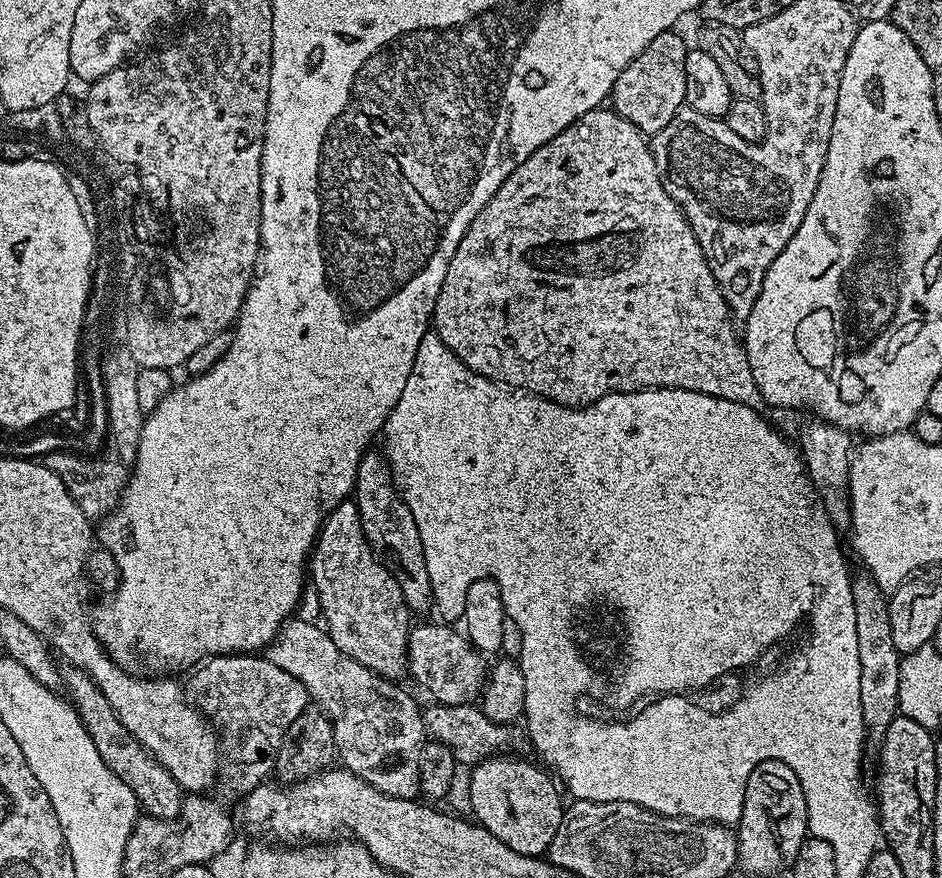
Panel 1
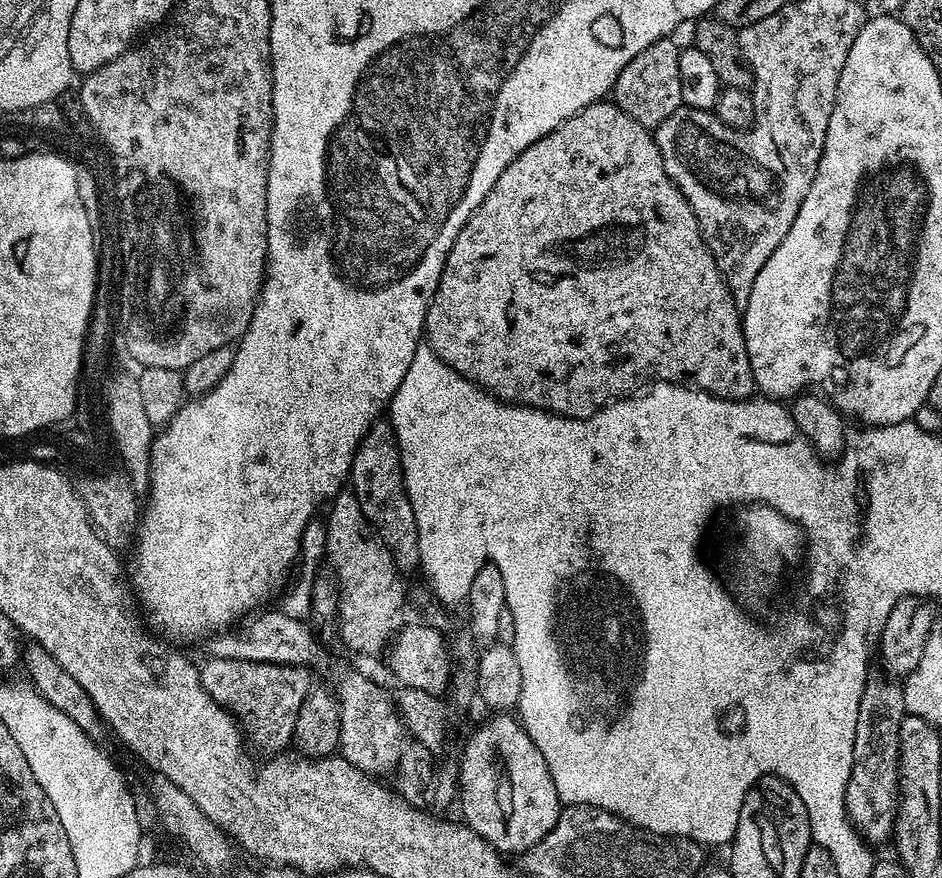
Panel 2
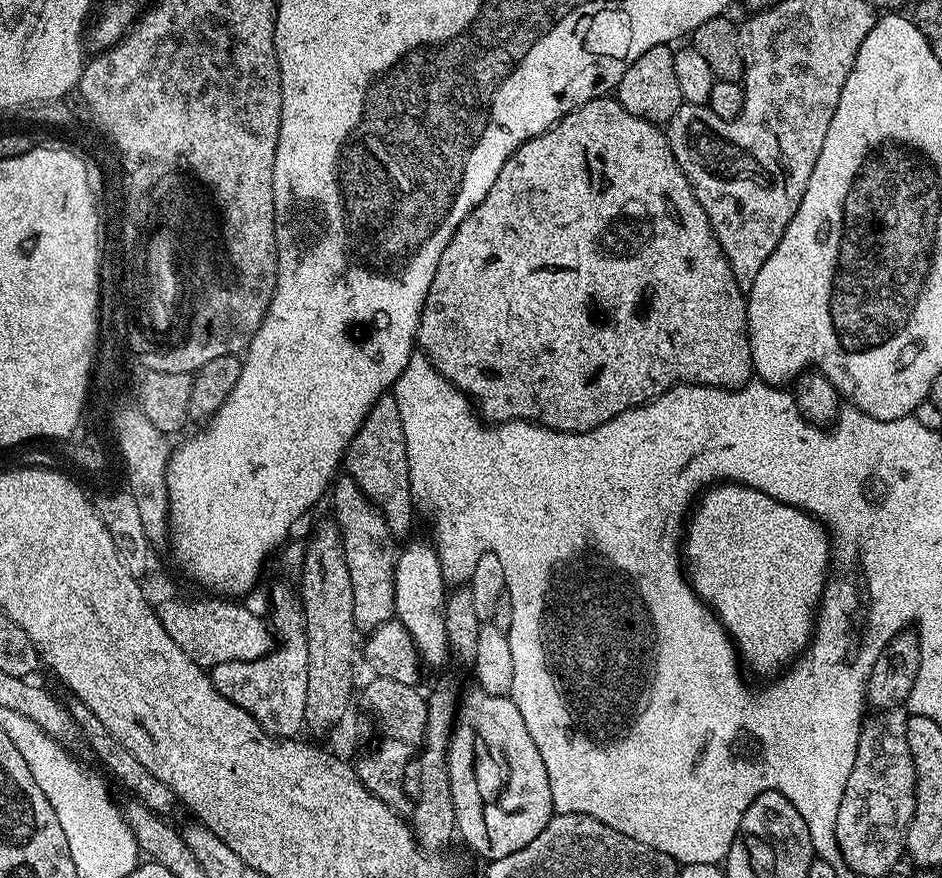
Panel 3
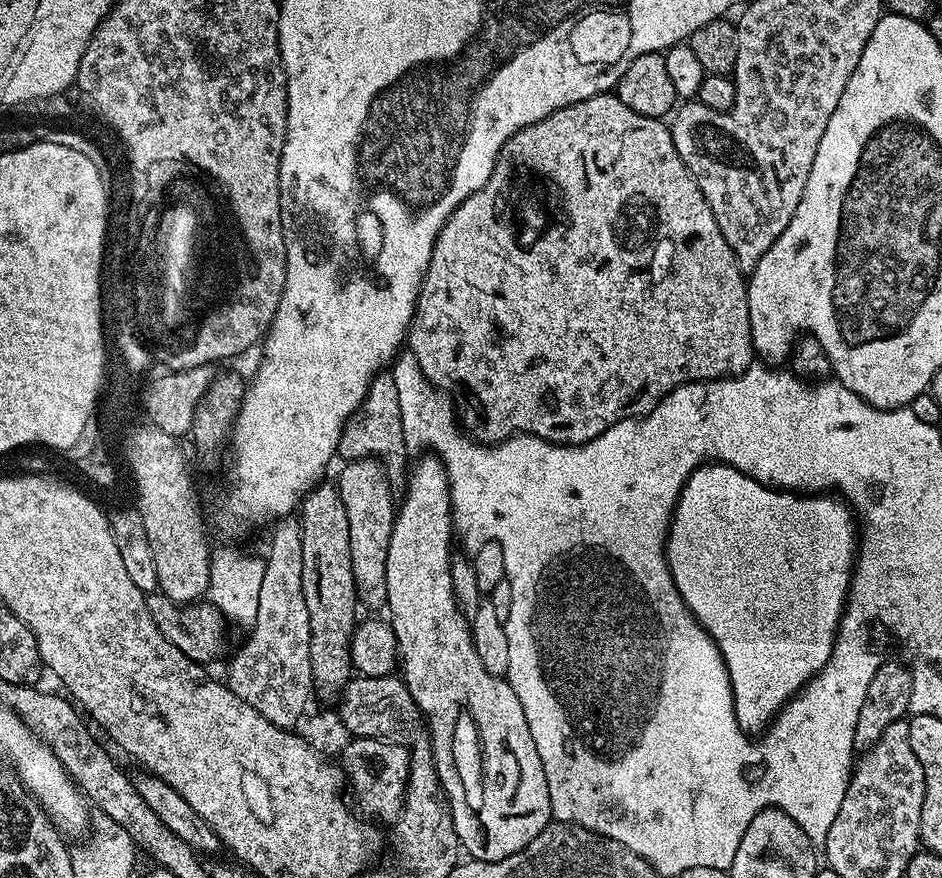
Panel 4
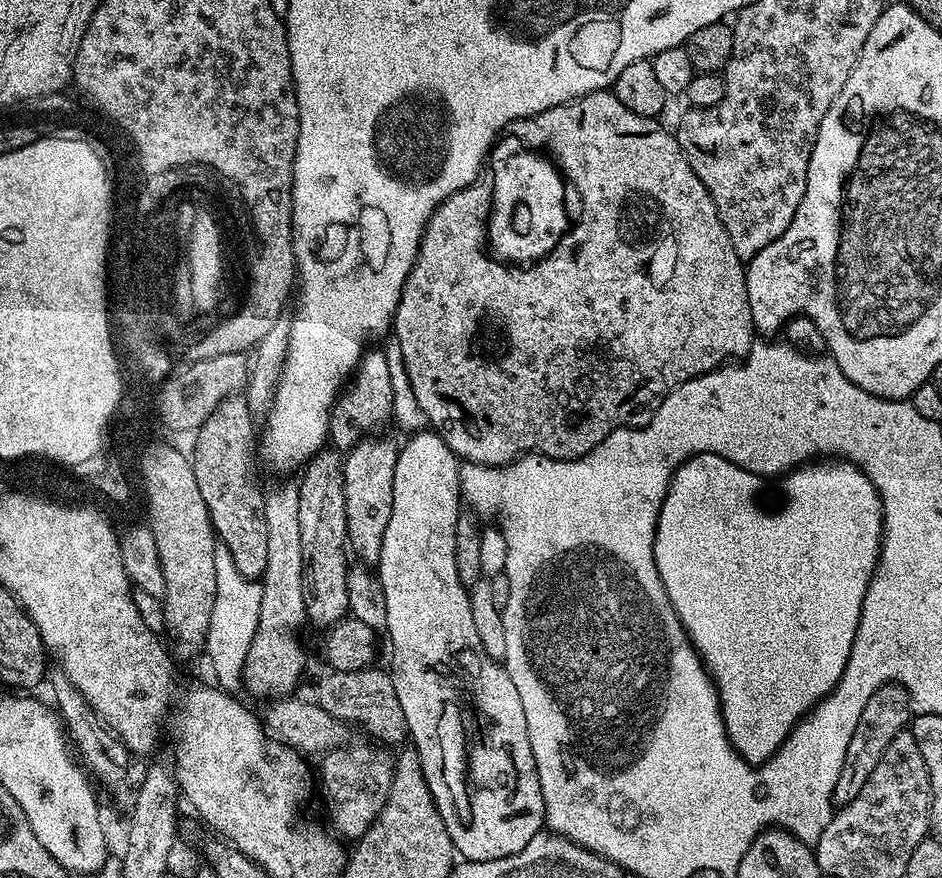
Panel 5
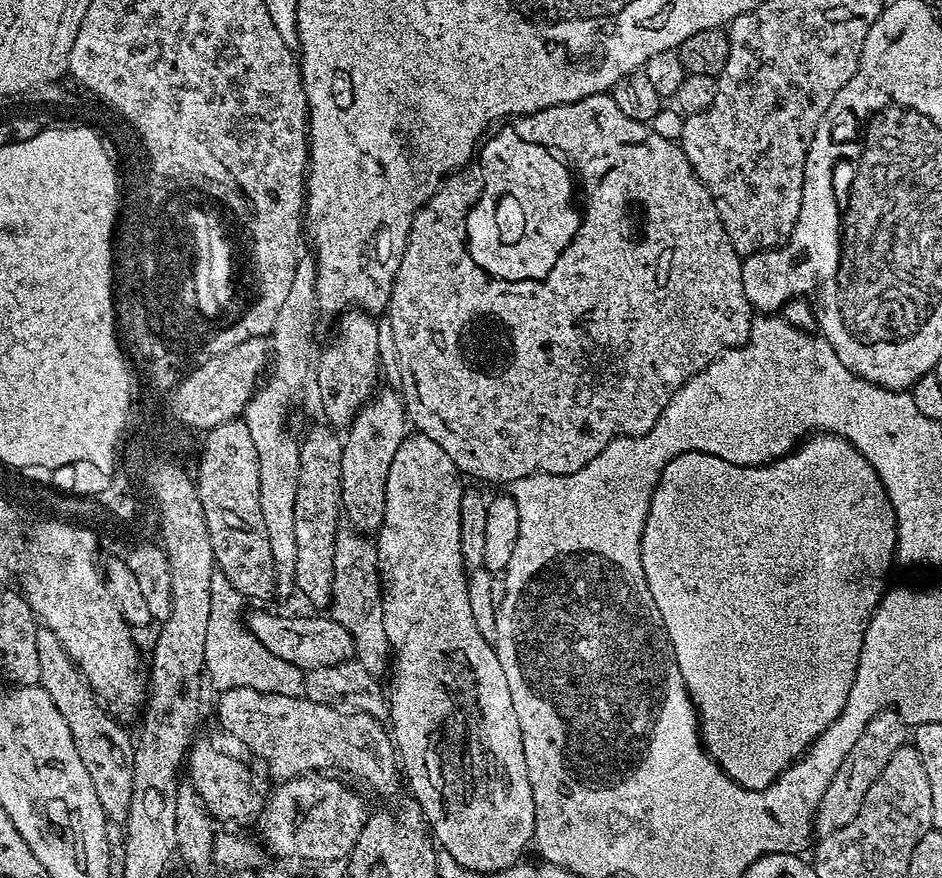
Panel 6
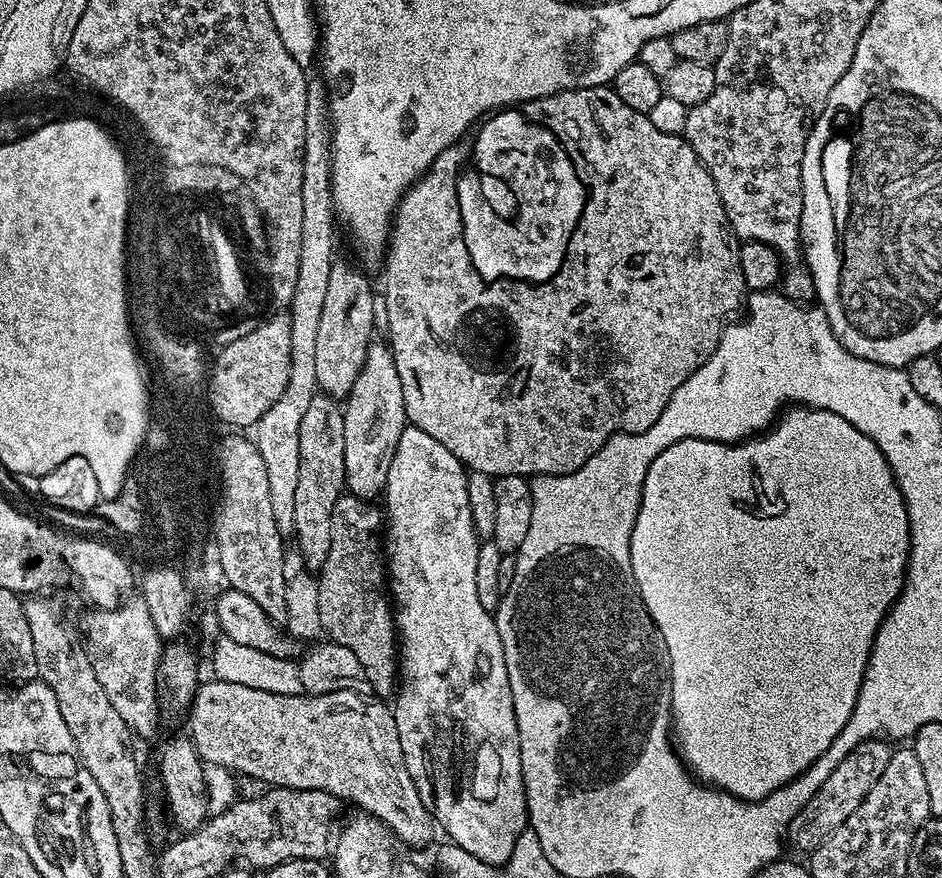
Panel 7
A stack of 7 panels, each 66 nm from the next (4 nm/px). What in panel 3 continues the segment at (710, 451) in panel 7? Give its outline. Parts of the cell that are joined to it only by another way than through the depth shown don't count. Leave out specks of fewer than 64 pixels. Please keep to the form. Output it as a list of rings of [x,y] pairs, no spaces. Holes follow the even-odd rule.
[[[721,482],[707,489],[695,501],[694,507],[691,509],[686,521],[686,535],[682,540],[682,564],[686,569],[686,579],[692,585],[692,589],[696,591],[696,595],[716,613],[716,616],[720,619],[720,623],[728,631],[733,644],[736,645],[739,659],[747,667],[749,664],[758,675],[768,676],[764,678],[775,677],[781,670],[787,669],[792,661],[801,655],[804,649],[812,643],[814,633],[812,611],[819,606],[820,599],[824,596],[824,583],[827,582],[828,576],[830,580],[830,533],[815,516],[804,512],[800,508],[778,502],[774,498],[770,498],[770,494],[762,494],[758,490],[748,488],[744,484]]]

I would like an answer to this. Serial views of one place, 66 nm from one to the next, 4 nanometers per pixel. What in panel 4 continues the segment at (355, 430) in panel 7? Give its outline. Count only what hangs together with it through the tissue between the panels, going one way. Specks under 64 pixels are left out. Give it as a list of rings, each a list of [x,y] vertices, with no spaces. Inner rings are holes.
[[[350,460],[343,465],[340,472],[338,487],[342,506],[346,506],[346,523],[350,526],[350,566],[354,566],[354,582],[356,583],[356,598],[361,605],[368,608],[383,609],[387,605],[386,586],[388,575],[386,574],[386,550],[390,550],[390,534],[396,521],[397,505],[392,504],[394,490],[388,483],[388,476],[384,473],[384,467],[377,460]]]

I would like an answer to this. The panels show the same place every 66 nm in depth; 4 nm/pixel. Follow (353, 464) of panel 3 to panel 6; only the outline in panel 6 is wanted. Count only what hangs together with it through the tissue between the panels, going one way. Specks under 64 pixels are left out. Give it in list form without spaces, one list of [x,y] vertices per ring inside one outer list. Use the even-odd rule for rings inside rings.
[[[349,310],[339,317],[340,325],[332,336],[332,341],[319,352],[314,360],[314,380],[316,376],[316,388],[320,391],[320,408],[324,411],[323,419],[331,427],[337,430],[347,429],[355,418],[356,412],[363,404],[375,397],[378,391],[378,383],[382,373],[380,370],[380,354],[382,351],[382,339],[380,340],[380,328],[375,324],[373,317],[363,310]]]

